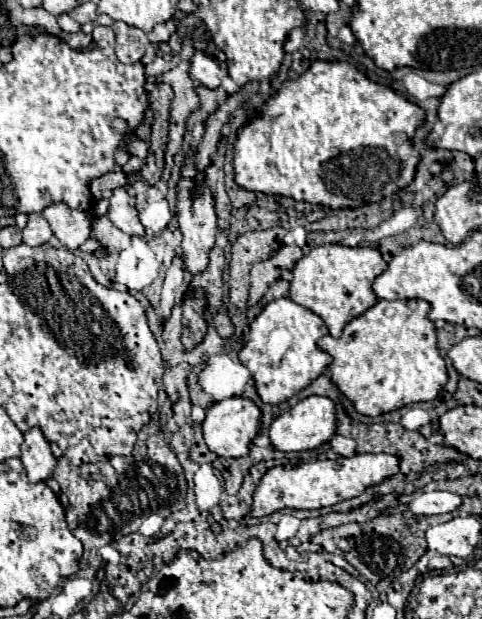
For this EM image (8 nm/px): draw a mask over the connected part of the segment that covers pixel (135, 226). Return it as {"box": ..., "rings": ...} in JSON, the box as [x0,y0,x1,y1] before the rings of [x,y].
{"box":[107,188,145,236],"rings":[[[115,188],[113,196],[109,198],[111,208],[107,212],[107,218],[125,234],[129,236],[145,236],[145,228],[141,226],[137,218],[135,198],[125,192],[125,188]]]}

